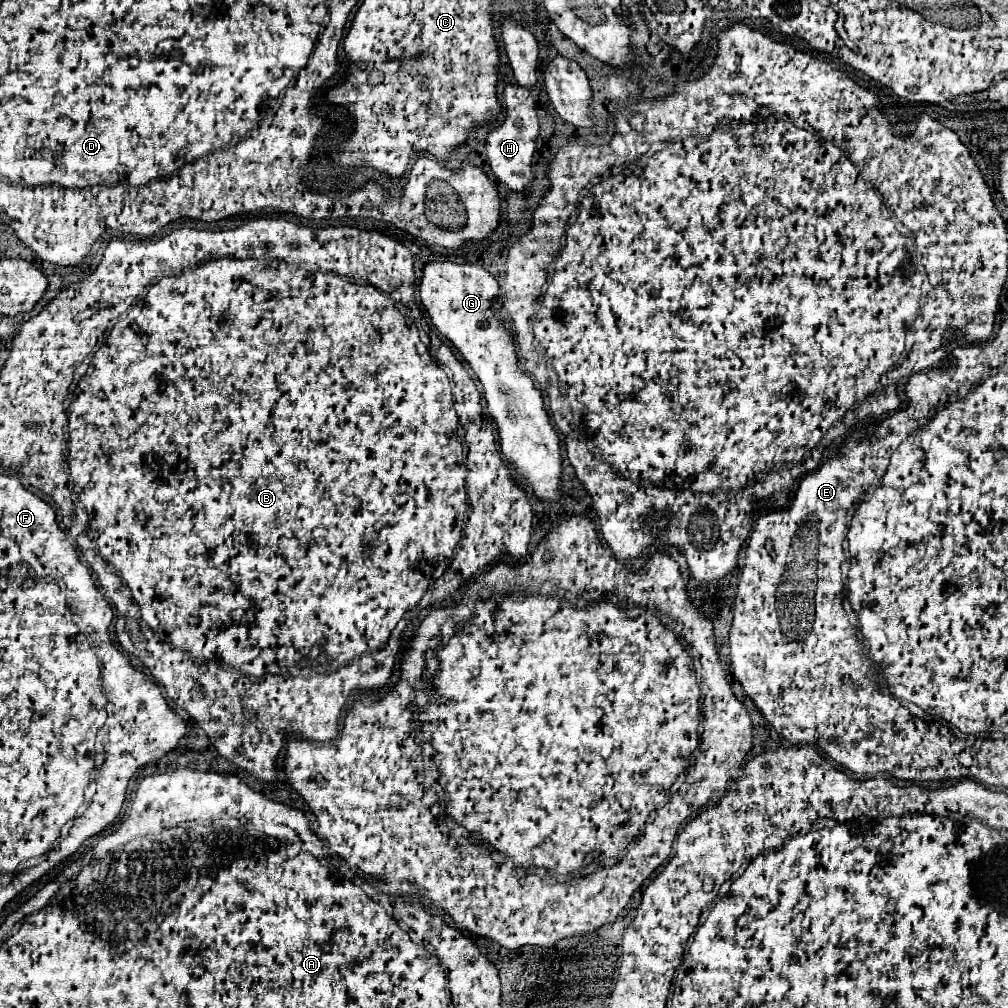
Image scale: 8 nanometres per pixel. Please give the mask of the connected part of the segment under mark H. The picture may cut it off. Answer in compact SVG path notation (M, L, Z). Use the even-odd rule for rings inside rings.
M506 86L504 90L506 106L508 106L508 118L492 126L488 138L486 138L486 156L488 164L494 172L494 176L504 182L512 192L524 192L530 182L534 180L532 172L532 160L536 152L536 138L538 138L538 116L534 110L534 100L530 96L528 88L520 86Z

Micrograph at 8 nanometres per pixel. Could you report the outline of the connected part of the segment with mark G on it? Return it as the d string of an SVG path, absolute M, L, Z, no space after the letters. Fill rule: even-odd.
M432 262L424 266L420 284L422 304L438 332L452 342L478 376L488 402L488 414L498 424L502 454L524 474L528 486L540 500L556 502L562 484L560 440L550 424L538 388L530 386L532 380L518 366L512 334L492 310L494 298L501 294L496 278L480 264Z

